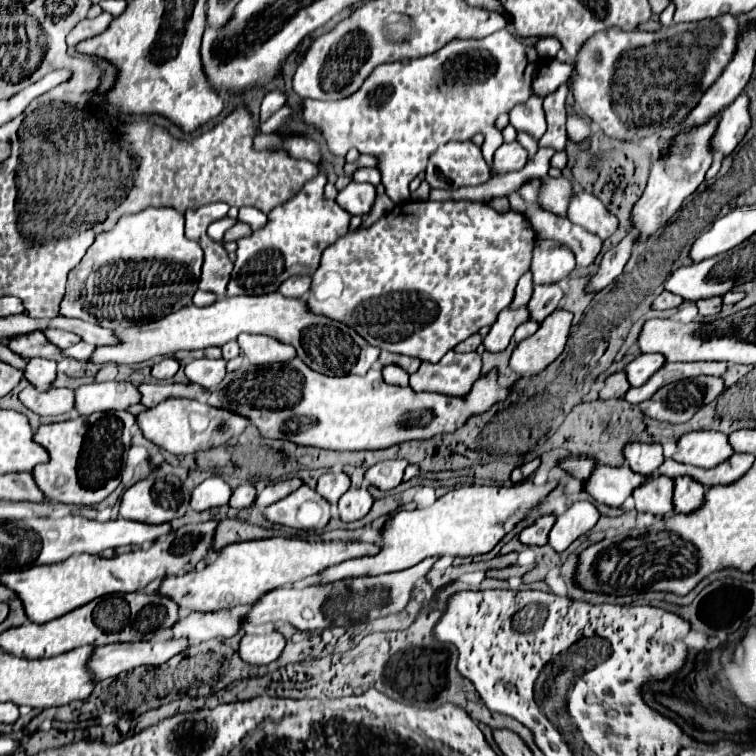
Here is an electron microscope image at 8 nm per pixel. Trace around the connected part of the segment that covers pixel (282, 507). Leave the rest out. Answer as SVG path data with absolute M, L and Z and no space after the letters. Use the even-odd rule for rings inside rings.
M302 484L290 496L268 506L264 518L296 530L320 530L330 520L330 504L316 490Z

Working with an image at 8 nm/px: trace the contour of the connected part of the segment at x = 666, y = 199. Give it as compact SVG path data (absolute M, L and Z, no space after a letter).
M714 116L712 120L708 120L706 124L690 130L690 132L682 132L674 138L672 142L672 150L664 160L654 160L652 168L650 168L650 178L646 184L644 194L640 196L640 200L634 204L632 208L632 230L636 230L638 238L636 244L640 240L646 240L650 234L654 234L660 226L664 226L670 216L682 206L682 202L686 200L686 196L690 196L700 182L704 180L706 170L712 164L712 150L710 150L710 138L714 134L718 126L718 116Z

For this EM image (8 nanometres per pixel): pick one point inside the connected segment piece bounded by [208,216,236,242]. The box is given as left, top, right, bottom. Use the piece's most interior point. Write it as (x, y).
(216, 230)

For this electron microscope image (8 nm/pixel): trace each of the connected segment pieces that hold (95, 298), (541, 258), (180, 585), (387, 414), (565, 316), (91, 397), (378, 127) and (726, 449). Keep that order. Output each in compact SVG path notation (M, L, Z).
M146 208L142 212L122 216L118 224L98 234L86 256L68 274L68 286L60 304L62 316L90 320L112 330L124 330L142 322L152 322L192 302L198 290L198 278L202 268L202 248L184 236L184 216L174 208Z
M536 242L530 266L534 284L558 284L576 268L574 254L556 242Z
M268 538L268 540L246 540L224 546L218 552L218 558L206 562L204 566L180 574L164 578L158 594L172 598L180 608L188 610L224 610L232 606L250 606L256 602L266 590L274 590L276 586L298 582L306 576L318 574L328 566L336 566L350 558L360 558L366 554L376 554L376 544L364 542L306 542L292 538Z
M294 358L284 364L266 364L254 366L248 360L236 372L226 374L226 378L212 390L208 404L210 406L226 406L228 410L238 410L238 414L246 414L254 426L260 428L264 438L280 438L290 440L302 446L316 446L326 450L376 450L390 448L394 444L406 440L426 440L436 434L456 432L470 416L482 414L490 410L494 404L504 402L512 394L512 386L500 384L500 372L492 368L488 374L480 376L470 392L462 398L444 396L436 392L414 392L410 386L394 386L386 384L382 372L378 368L370 368L366 376L326 376L308 368L300 358Z
M554 310L538 328L536 334L522 340L510 358L510 370L518 376L536 374L544 370L562 350L572 326L568 310Z
M102 382L76 388L76 410L82 416L106 410L126 410L132 404L140 404L140 392L132 382Z
M498 30L482 40L448 42L438 52L418 60L380 64L354 94L330 102L304 98L300 106L304 122L314 126L324 136L328 150L334 156L346 156L350 148L358 148L362 154L376 154L380 158L378 168L382 170L382 184L386 186L386 194L392 202L400 204L410 200L408 184L426 168L430 154L450 140L472 140L472 136L484 134L484 156L490 160L494 150L504 142L500 130L494 128L494 122L500 114L510 112L514 106L530 98L532 74L534 70L530 66L526 46L520 44L508 30Z
M698 430L680 436L678 452L674 460L682 464L710 468L718 462L724 462L734 450L728 444L728 436L714 430Z

